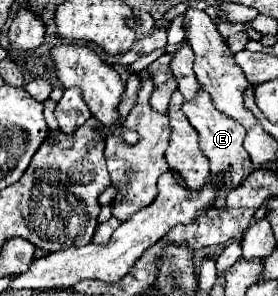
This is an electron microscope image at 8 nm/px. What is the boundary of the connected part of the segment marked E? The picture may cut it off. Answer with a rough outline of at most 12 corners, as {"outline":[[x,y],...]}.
{"outline":[[203,88],[183,104],[209,158],[215,202],[255,170],[245,128]]}

